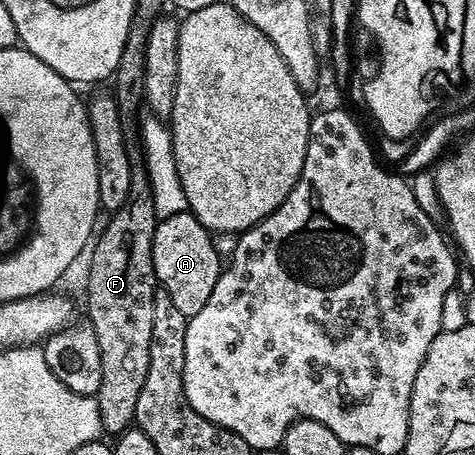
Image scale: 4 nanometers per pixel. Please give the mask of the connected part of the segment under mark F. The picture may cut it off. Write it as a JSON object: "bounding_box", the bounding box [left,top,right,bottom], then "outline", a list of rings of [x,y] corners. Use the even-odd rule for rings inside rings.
{"bounding_box":[86,164,160,435],"outline":[[[132,164],[130,201],[106,225],[102,234],[93,242],[94,254],[90,257],[90,274],[86,277],[86,305],[90,308],[89,324],[96,331],[96,343],[100,343],[100,391],[98,406],[102,428],[107,434],[117,435],[135,424],[136,403],[140,399],[140,387],[148,375],[148,359],[152,347],[152,307],[154,306],[154,268],[152,267],[152,239],[160,218],[154,214],[154,200],[146,167]]]}

